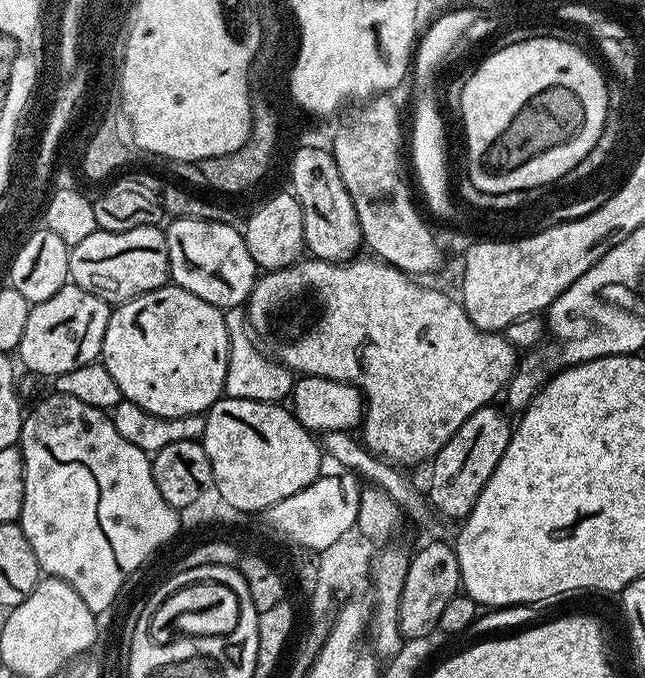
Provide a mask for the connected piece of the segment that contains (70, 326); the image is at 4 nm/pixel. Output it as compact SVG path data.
M71 282L62 285L58 290L58 294L54 294L50 298L29 307L26 330L22 330L22 342L18 349L18 360L20 356L21 362L30 371L37 372L40 376L49 376L49 378L66 374L78 366L97 363L102 350L104 335L106 334L109 311L108 301L82 290Z

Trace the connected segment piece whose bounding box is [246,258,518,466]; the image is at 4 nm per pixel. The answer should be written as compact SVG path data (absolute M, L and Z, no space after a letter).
M301 258L288 268L279 268L273 272L265 271L257 279L253 290L246 303L246 320L254 333L255 339L262 345L263 351L267 353L278 364L291 369L293 373L306 376L321 376L327 380L341 380L347 384L355 384L360 389L364 398L364 419L362 421L362 443L368 451L379 456L381 460L389 464L406 466L404 464L420 464L431 461L432 457L454 438L458 426L474 414L474 410L489 407L496 395L503 393L516 373L518 363L518 350L506 339L503 334L494 332L483 332L476 328L474 322L466 314L463 303L459 299L447 296L436 288L427 288L424 282L413 278L406 272L399 272L391 264L385 264L375 258L358 260L352 258L343 263L332 263L315 258Z

